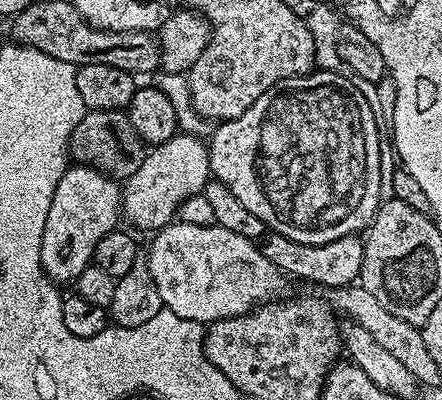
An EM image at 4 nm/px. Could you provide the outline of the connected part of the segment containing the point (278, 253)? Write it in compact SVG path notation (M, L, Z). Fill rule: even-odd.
M210 181L205 185L202 194L206 197L206 201L210 201L214 209L217 227L225 227L230 229L230 233L238 233L247 239L259 241L258 246L265 257L282 273L287 273L289 276L290 274L297 275L298 278L305 279L308 283L321 283L322 286L328 287L327 289L347 287L359 280L364 256L364 241L359 234L353 233L346 237L338 237L338 241L330 241L321 247L295 243L277 231L268 231L266 234L264 222L254 217L254 213L247 211L238 201L238 197L234 197L234 193L226 189L226 185ZM263 235L266 237L261 241L260 238Z

